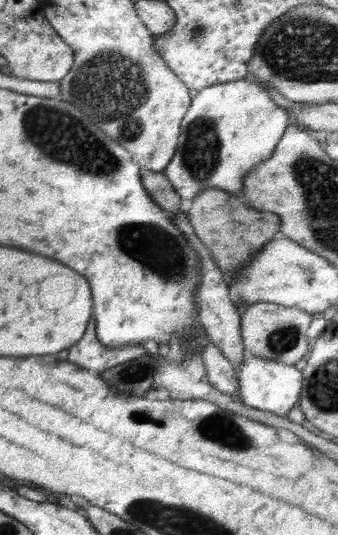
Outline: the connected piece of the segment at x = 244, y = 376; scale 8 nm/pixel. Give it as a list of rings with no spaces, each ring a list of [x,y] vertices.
[[[247,354],[247,359],[238,368],[238,393],[240,393],[240,399],[242,399],[243,404],[255,409],[286,417],[300,400],[303,375],[295,366],[287,366],[280,362],[257,357]]]

